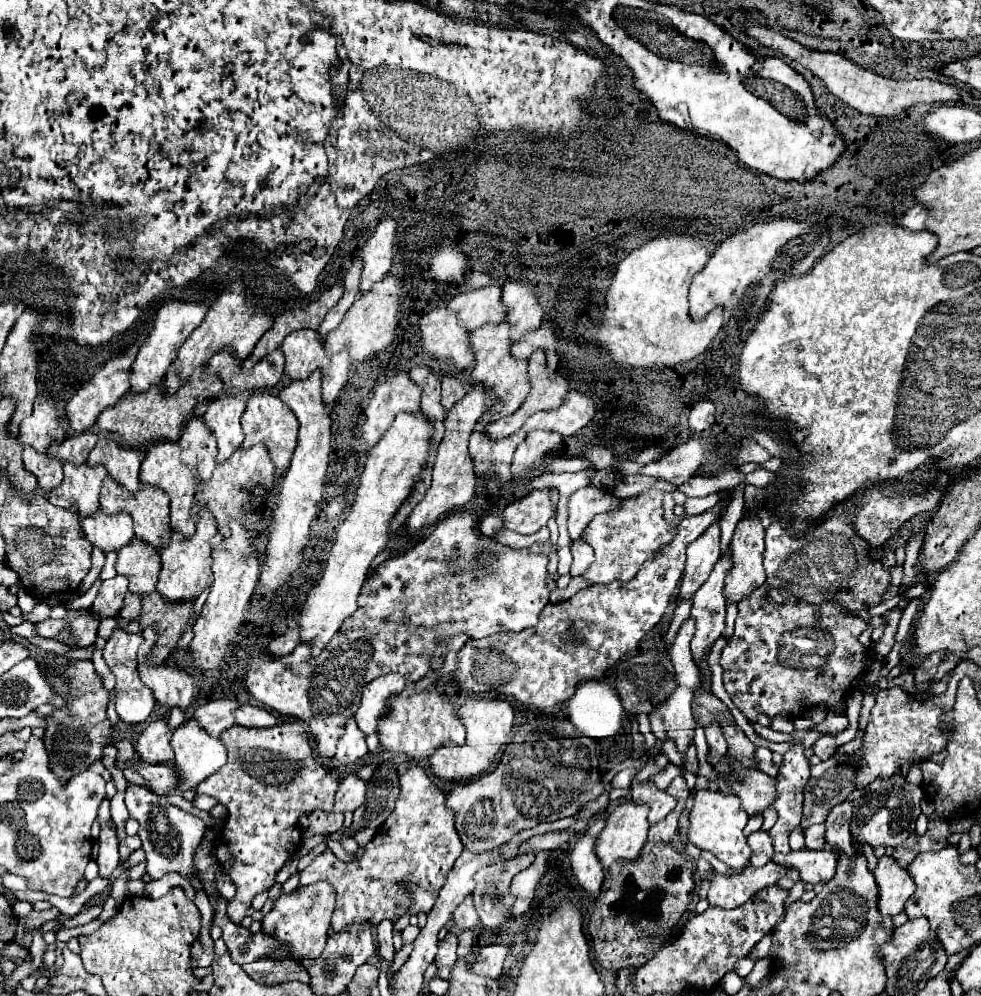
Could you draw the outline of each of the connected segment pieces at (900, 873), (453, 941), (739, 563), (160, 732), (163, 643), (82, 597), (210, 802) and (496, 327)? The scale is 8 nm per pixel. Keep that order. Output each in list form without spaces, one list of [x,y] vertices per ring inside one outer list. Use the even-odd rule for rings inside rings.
[[[882,856],[874,876],[880,888],[880,912],[888,916],[898,914],[906,900],[916,892],[916,884],[908,870],[902,868],[894,856]]]
[[[448,932],[448,936],[440,942],[438,954],[436,954],[436,964],[438,964],[438,976],[442,980],[450,978],[452,966],[456,962],[456,948],[458,948],[458,936],[454,932]]]
[[[742,516],[736,526],[734,538],[730,542],[734,566],[726,578],[726,598],[728,602],[740,602],[752,590],[766,582],[766,572],[762,566],[764,554],[764,524],[760,518]]]
[[[158,718],[144,728],[138,738],[136,750],[146,762],[174,762],[174,750],[170,746],[172,732],[174,730],[168,726],[166,718]]]
[[[152,592],[144,596],[140,620],[144,628],[152,624],[160,632],[160,642],[156,646],[154,660],[164,662],[174,652],[184,630],[196,622],[194,600],[180,602],[180,604],[178,602],[168,604],[168,602],[162,602],[162,596],[158,592]]]
[[[98,578],[93,586],[85,593],[80,594],[77,599],[64,601],[62,604],[65,608],[72,611],[87,610],[92,606],[94,599],[98,594],[98,590],[102,584],[102,580]]]
[[[194,794],[194,798],[192,798],[192,806],[200,808],[200,810],[212,810],[216,804],[218,804],[218,800],[216,800],[216,798],[212,798],[212,796]]]
[[[502,320],[498,324],[484,324],[478,330],[474,330],[470,338],[472,338],[474,354],[476,354],[476,362],[472,368],[472,380],[484,382],[486,388],[494,390],[496,398],[504,398],[504,410],[494,420],[498,420],[500,416],[512,414],[526,400],[526,396],[530,392],[530,380],[528,380],[528,360],[516,358],[510,350],[510,346],[512,346],[510,324],[506,320]]]

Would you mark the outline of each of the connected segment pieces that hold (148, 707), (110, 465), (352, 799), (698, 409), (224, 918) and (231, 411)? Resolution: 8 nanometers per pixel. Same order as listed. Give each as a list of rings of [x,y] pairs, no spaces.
[[[116,626],[104,646],[104,660],[116,676],[116,712],[126,724],[144,722],[156,704],[152,690],[148,686],[144,686],[138,676],[138,650],[140,650],[142,642],[144,642],[142,634],[130,634],[122,626]]]
[[[102,438],[96,442],[88,456],[90,464],[102,464],[106,466],[108,474],[120,482],[124,488],[136,492],[140,486],[140,450],[136,448],[124,448],[112,438]]]
[[[348,774],[340,780],[340,788],[336,792],[334,810],[336,812],[354,812],[366,800],[368,782],[358,778],[356,774]]]
[[[708,400],[696,404],[690,412],[688,424],[690,424],[690,430],[694,434],[702,434],[704,430],[708,430],[714,424],[714,404]]]
[[[206,890],[206,896],[216,902],[214,906],[216,910],[216,918],[214,924],[222,928],[222,938],[232,954],[232,958],[240,964],[250,964],[262,958],[276,958],[276,960],[284,960],[290,956],[290,944],[288,942],[280,942],[276,936],[270,934],[262,934],[256,932],[252,934],[248,928],[242,928],[236,922],[230,922],[228,914],[226,914],[226,906],[228,900],[216,890]]]
[[[218,396],[206,404],[204,418],[218,438],[218,462],[228,458],[244,440],[244,432],[240,428],[244,406],[246,402],[242,398],[232,396]]]

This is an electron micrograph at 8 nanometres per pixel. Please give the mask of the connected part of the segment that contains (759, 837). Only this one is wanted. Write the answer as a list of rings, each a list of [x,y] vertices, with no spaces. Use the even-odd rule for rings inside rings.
[[[758,830],[758,832],[748,836],[748,842],[752,846],[752,856],[750,856],[750,864],[752,866],[764,866],[768,860],[772,860],[774,848],[772,848],[770,832]]]

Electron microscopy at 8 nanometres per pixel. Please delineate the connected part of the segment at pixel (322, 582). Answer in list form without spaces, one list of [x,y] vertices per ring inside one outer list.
[[[402,412],[396,416],[386,434],[378,440],[378,444],[370,450],[360,486],[356,490],[354,504],[350,506],[348,516],[342,522],[340,538],[334,538],[334,544],[328,552],[322,578],[308,592],[308,600],[304,602],[300,614],[300,638],[302,642],[314,640],[314,656],[330,642],[330,638],[338,632],[342,622],[356,612],[360,588],[366,580],[366,570],[370,568],[374,550],[384,550],[384,514],[386,514],[386,532],[390,534],[390,522],[400,510],[400,506],[410,498],[416,484],[420,482],[420,472],[426,468],[432,450],[434,426],[424,412]]]

